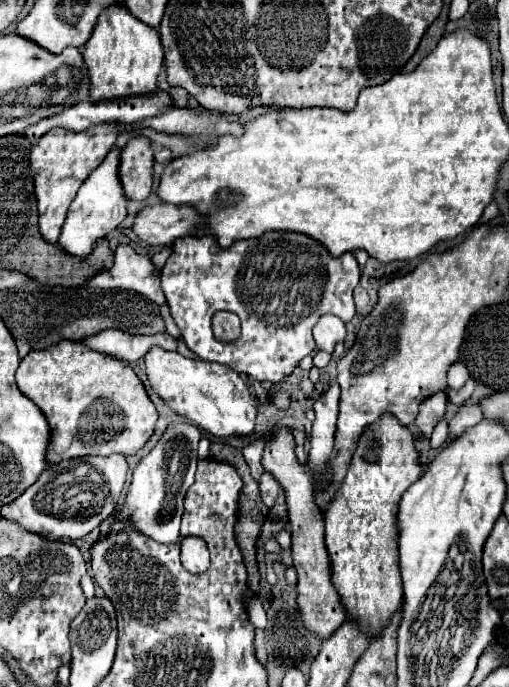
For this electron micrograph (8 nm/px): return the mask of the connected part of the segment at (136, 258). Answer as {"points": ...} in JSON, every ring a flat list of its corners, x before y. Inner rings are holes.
{"points":[[119,246,115,252,115,264,111,270,103,270,91,278,93,288,127,288,135,290,159,306,167,306,167,298,161,288,159,270,151,258,137,254,131,246]]}

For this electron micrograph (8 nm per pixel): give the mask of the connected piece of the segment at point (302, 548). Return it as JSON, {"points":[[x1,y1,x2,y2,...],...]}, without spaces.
{"points":[[281,428,277,436,267,438,263,450,263,468,281,484,287,500,291,534,293,534,293,566,297,570,297,606,301,612,301,620,309,632,319,638,329,638,343,622,345,622,345,608,341,606,339,594,331,584,331,568,329,568,329,554,325,548,323,538,323,516,317,510,313,498,313,476,311,472,297,462,295,458,295,440,287,428]]}

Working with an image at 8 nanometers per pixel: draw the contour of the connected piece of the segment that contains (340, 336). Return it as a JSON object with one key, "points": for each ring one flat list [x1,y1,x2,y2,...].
{"points":[[325,314,319,318,319,322,313,328,313,338,317,342,319,350,333,352,337,342,345,340,345,322,339,320,333,314]]}

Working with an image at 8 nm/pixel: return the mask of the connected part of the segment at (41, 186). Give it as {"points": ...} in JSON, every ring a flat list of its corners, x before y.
{"points":[[97,124,85,132,69,132,63,128,53,128,39,138,39,142,29,152,29,170,33,172,33,186,39,212,39,232,41,238,55,244,67,216,69,204,73,202,77,190,85,178,103,162,103,156,113,148,117,134,123,130,121,124]]}

